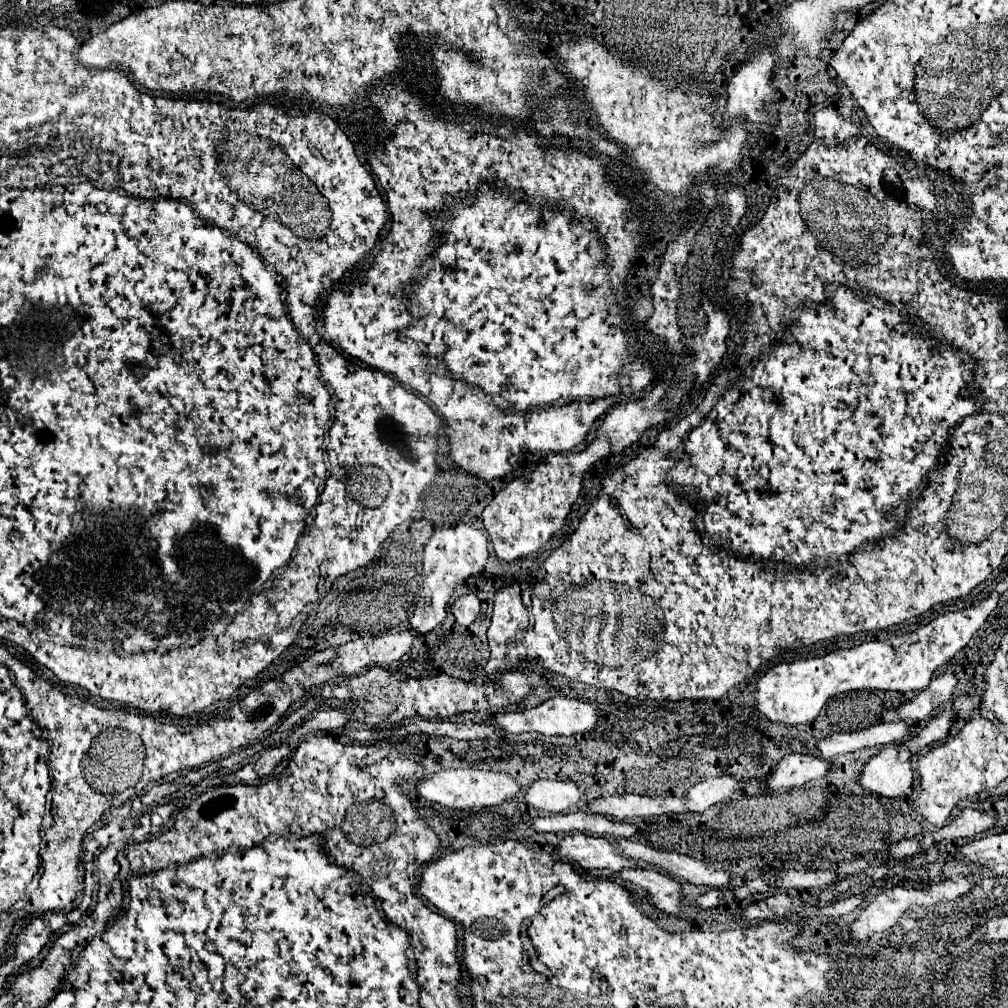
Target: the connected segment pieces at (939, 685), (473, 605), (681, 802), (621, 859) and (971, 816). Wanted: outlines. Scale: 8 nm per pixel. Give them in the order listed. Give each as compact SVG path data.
M952 672L934 676L926 690L922 690L916 698L904 702L898 708L898 716L902 720L918 720L918 722L932 718L934 712L952 698L956 686L958 686L958 678Z
M464 594L464 596L458 596L452 602L450 610L452 610L452 614L454 614L454 618L456 618L456 622L460 626L470 626L478 616L480 602L478 602L478 598L474 594Z
M610 796L610 798L596 798L588 802L590 812L608 814L618 820L628 818L652 818L664 814L688 814L686 800L680 796Z
M572 834L562 838L558 854L570 862L580 864L584 870L608 868L608 870L622 870L622 868L638 868L638 864L616 850L616 846L600 836L584 836Z
M966 808L966 810L962 810L962 814L956 820L952 820L948 826L944 826L942 830L936 832L936 840L974 838L974 836L980 836L980 834L988 832L990 828L994 828L996 822L998 822L998 814L994 810L980 812L980 810Z

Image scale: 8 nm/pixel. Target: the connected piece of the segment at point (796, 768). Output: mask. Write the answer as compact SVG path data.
M790 754L768 776L768 786L772 790L798 788L810 780L826 776L834 766L814 754Z

